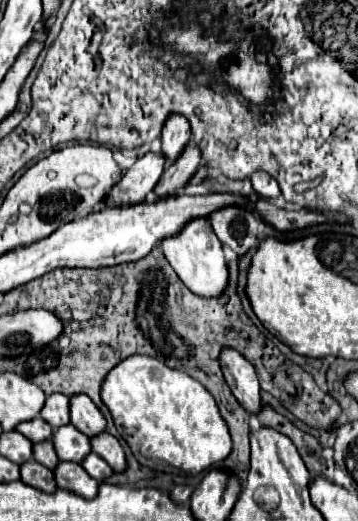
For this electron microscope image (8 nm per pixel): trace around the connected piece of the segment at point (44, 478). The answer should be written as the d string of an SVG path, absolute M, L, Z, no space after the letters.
M36 461L22 463L22 465L20 465L20 479L22 479L26 485L36 487L36 489L40 489L40 491L46 491L46 493L56 491L54 473L52 473L48 467L42 467L42 465L36 463Z

